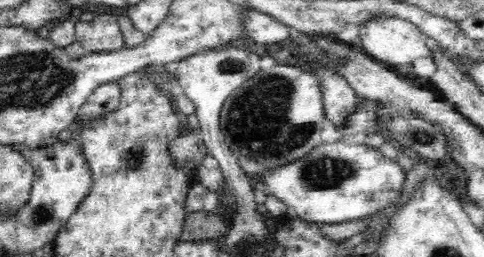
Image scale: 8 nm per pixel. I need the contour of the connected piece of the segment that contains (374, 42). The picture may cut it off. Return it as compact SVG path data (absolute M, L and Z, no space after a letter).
M372 16L359 26L360 48L381 65L398 69L402 65L411 65L414 60L431 56L430 39L410 21L394 16Z

